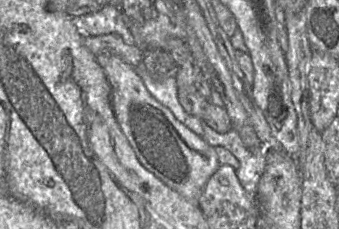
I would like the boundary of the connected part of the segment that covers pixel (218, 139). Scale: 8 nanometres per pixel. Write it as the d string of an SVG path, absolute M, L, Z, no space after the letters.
M202 122L202 128L205 142L214 148L223 147L236 157L239 161L239 168L235 170L237 178L245 191L257 199L258 184L266 165L265 146L251 150L234 128L227 133L219 133L205 122Z

